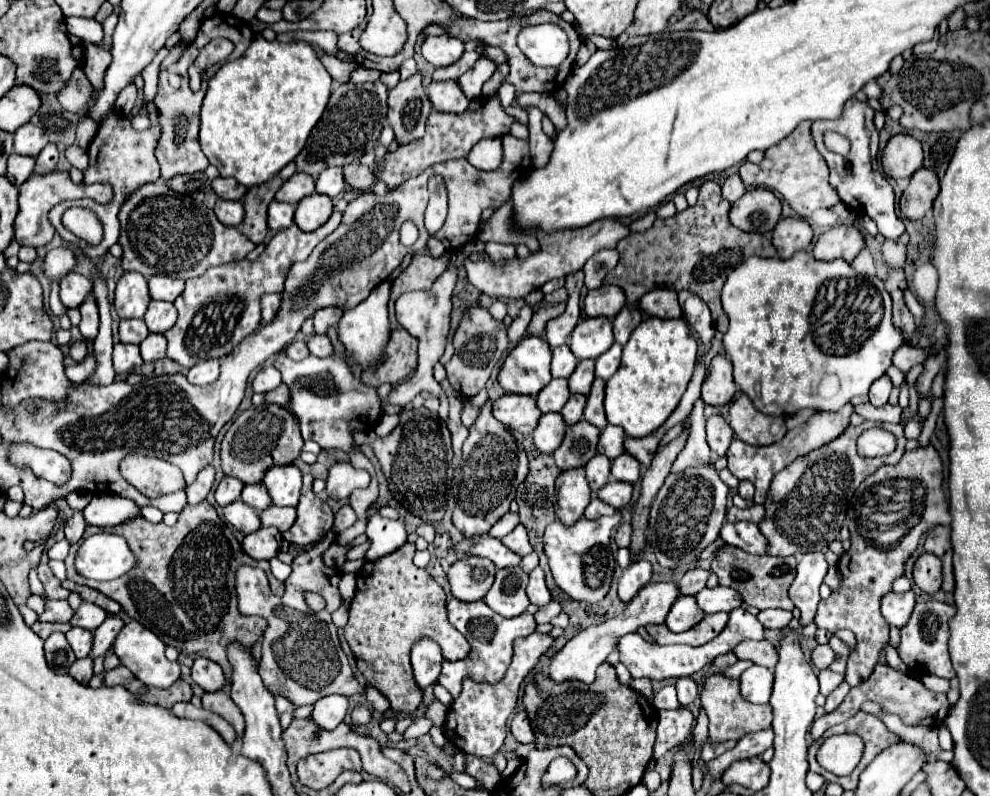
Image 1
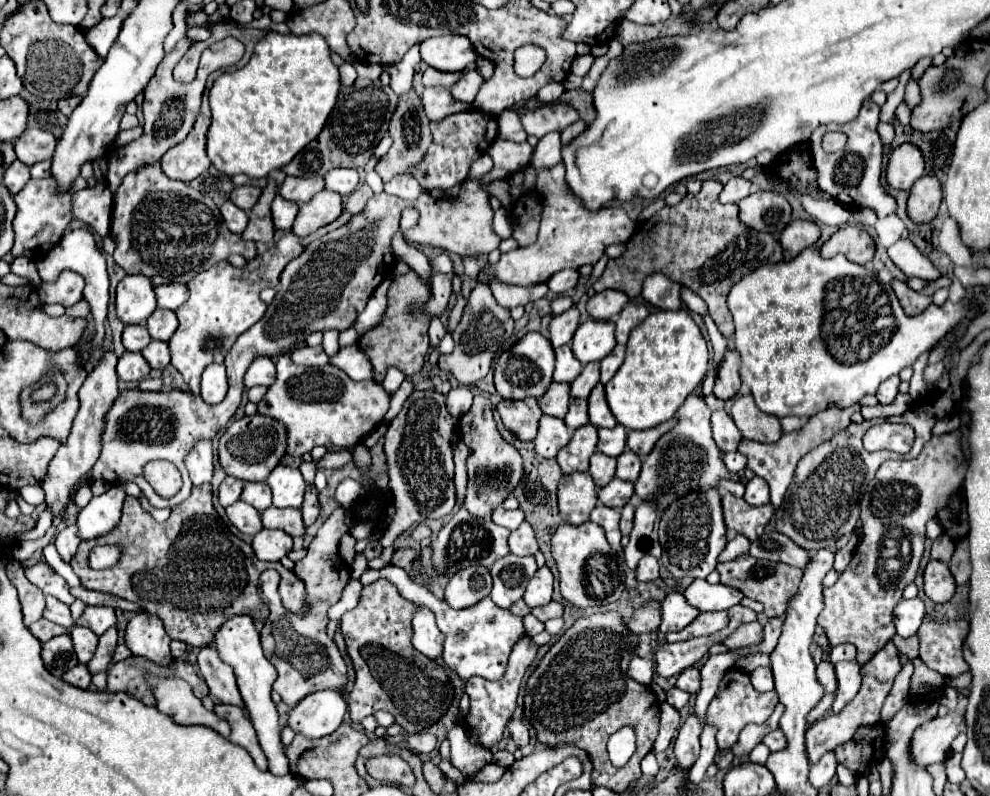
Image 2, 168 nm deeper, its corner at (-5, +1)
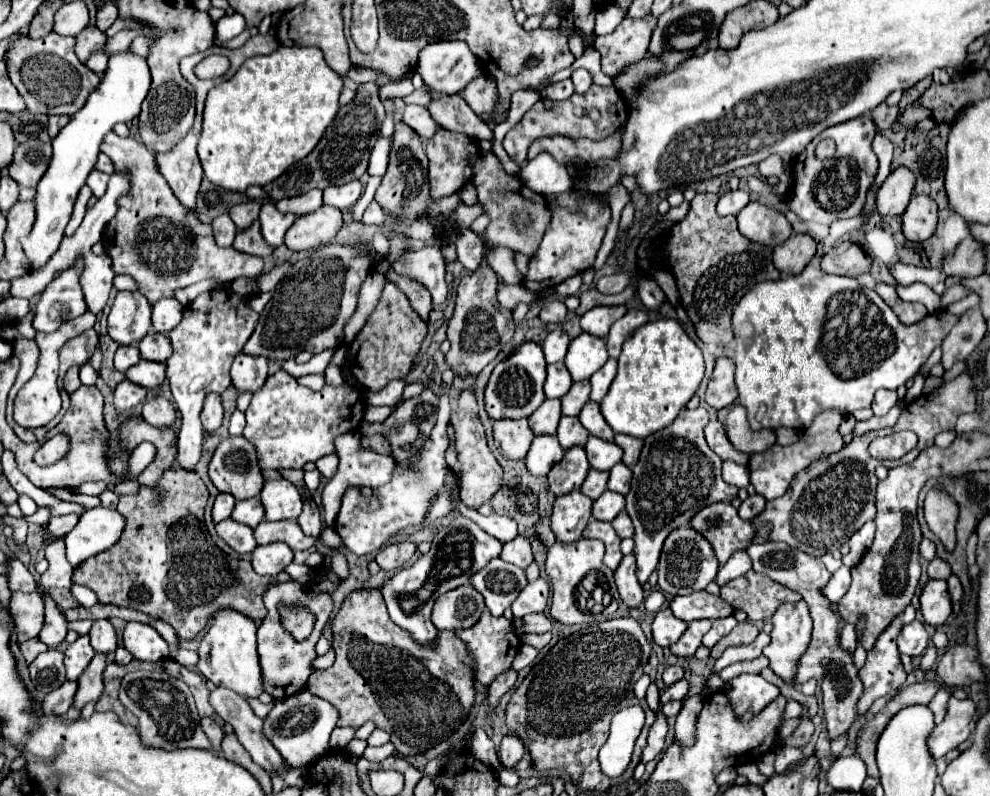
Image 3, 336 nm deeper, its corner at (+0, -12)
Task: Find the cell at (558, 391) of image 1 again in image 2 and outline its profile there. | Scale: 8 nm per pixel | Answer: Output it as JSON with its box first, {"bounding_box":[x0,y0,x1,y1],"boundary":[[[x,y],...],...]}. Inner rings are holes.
{"bounding_box":[539,383,571,417],"boundary":[[[551,383],[549,391],[539,399],[539,407],[545,415],[565,417],[569,409],[569,399],[571,399],[569,383]]]}

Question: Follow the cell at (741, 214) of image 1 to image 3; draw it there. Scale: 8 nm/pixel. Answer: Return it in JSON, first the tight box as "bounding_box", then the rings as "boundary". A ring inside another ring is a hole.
{"bounding_box":[738,202,792,246],"boundary":[[[750,202],[738,212],[738,230],[752,242],[764,246],[784,244],[790,238],[792,226],[778,210],[764,206],[760,202]]]}

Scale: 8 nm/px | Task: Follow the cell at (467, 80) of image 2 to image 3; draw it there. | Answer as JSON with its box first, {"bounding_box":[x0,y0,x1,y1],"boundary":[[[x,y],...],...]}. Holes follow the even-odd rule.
{"bounding_box":[426,94,493,143],"boundary":[[[460,94],[442,96],[440,100],[430,102],[426,108],[440,128],[450,132],[462,132],[470,138],[486,139],[493,143],[493,131],[468,108]]]}

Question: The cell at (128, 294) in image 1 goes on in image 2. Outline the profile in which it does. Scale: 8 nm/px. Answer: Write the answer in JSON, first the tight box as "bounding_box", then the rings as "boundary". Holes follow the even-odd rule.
{"bounding_box":[117,275,157,323],"boundary":[[[125,275],[117,285],[117,317],[125,323],[145,323],[157,309],[149,277]]]}

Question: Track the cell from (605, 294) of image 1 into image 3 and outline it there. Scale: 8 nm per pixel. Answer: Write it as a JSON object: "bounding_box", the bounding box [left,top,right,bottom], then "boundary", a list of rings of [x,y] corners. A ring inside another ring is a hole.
{"bounding_box":[580,306,628,338],"boundary":[[[596,306],[582,316],[580,324],[582,324],[584,332],[598,336],[598,338],[604,338],[608,334],[610,326],[618,318],[622,318],[626,312],[628,312],[626,306]]]}

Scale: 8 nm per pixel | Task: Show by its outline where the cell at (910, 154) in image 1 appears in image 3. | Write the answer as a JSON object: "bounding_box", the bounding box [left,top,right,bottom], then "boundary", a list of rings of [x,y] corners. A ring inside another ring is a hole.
{"bounding_box":[876,168,914,216],"boundary":[[[896,168],[884,180],[876,196],[876,210],[880,216],[898,216],[906,210],[912,190],[914,190],[914,176],[908,168]]]}

